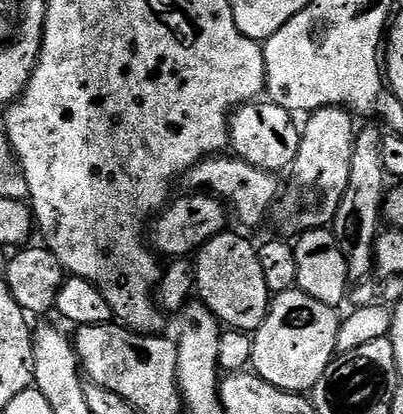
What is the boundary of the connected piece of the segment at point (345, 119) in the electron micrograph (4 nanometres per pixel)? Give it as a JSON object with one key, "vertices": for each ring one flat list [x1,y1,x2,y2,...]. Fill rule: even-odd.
{"vertices":[[327,106,324,110,314,111,302,123,299,136,299,147,295,164,290,171,291,183,286,183,285,198,287,194,287,222,295,229,295,232,305,230,317,230,327,228,335,221,335,213,341,204,341,196,345,188,349,188,349,168,353,160,353,148,355,147,355,136,357,133,356,119,352,111,342,106]]}

